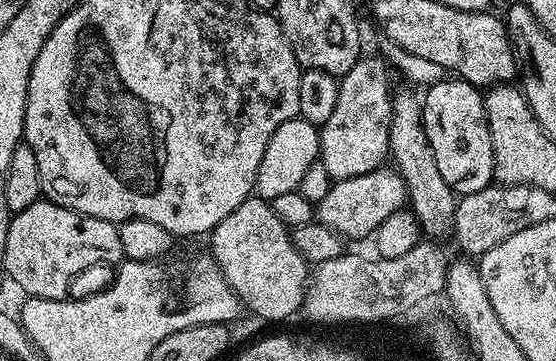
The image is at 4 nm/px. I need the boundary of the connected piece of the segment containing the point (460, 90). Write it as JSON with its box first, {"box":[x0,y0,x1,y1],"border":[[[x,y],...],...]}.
{"box":[421,77,495,196],"border":[[[445,77],[434,83],[421,96],[422,120],[432,157],[453,189],[455,196],[476,193],[495,182],[492,133],[486,116],[486,100],[483,92],[468,81],[457,77]]]}

